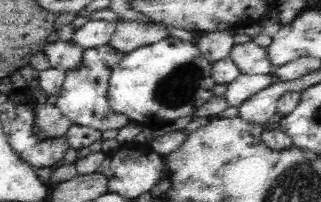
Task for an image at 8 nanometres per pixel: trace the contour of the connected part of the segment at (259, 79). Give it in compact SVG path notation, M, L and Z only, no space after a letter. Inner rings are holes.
M241 73L234 81L226 86L224 92L228 106L239 106L242 102L249 100L251 96L269 88L273 84L273 74L243 74Z

